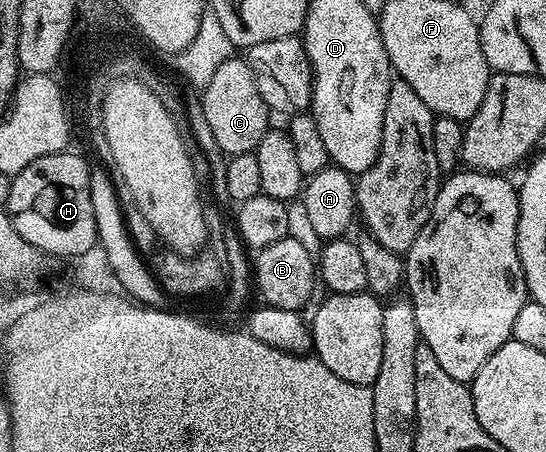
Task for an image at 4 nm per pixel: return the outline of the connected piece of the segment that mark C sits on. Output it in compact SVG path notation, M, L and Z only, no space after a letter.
M234 55L228 57L223 63L219 63L215 75L211 75L211 79L205 84L199 97L207 124L211 127L211 132L215 135L215 141L225 155L254 152L258 143L263 139L263 135L268 133L271 128L271 122L269 122L271 110L259 95L259 87L255 87L255 75L251 71L248 60L241 58L240 61L239 57Z

